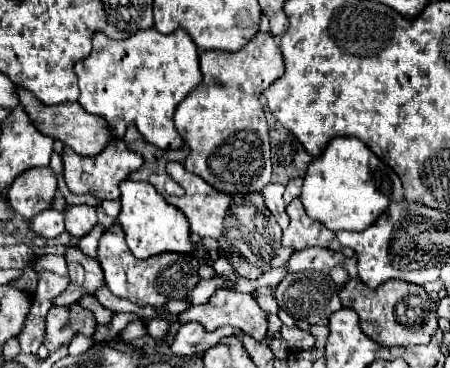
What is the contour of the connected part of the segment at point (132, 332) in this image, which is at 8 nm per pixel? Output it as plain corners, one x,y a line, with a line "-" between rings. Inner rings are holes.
134,320
130,322
124,330
122,330
122,340
124,342
134,342
136,338
144,336
146,334
146,324
142,320

